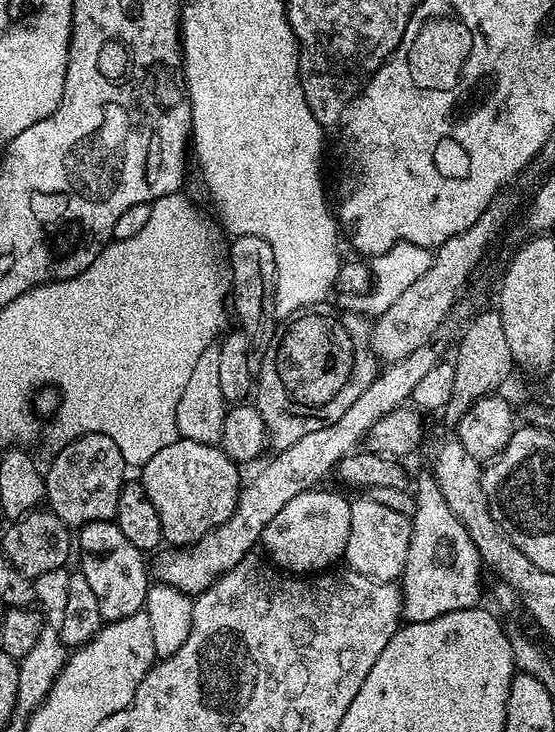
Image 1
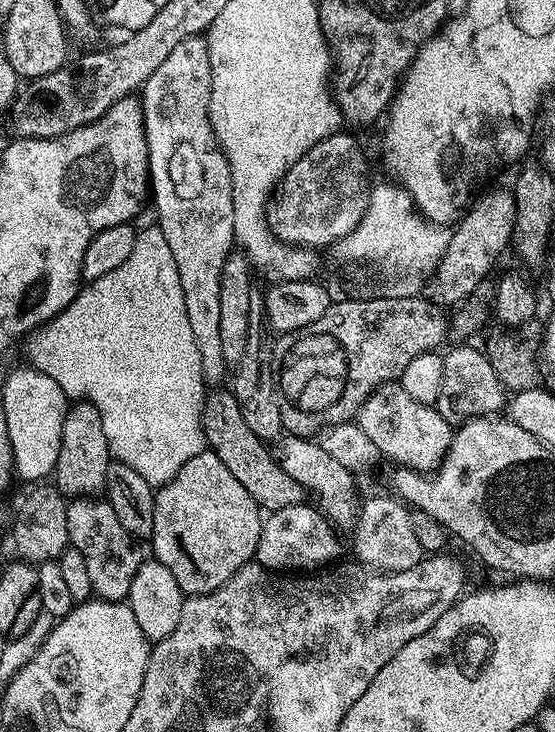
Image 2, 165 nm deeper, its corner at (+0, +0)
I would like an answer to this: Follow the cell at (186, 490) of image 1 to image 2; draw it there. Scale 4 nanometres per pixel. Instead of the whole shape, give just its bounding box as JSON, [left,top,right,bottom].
[150,450,262,597]

